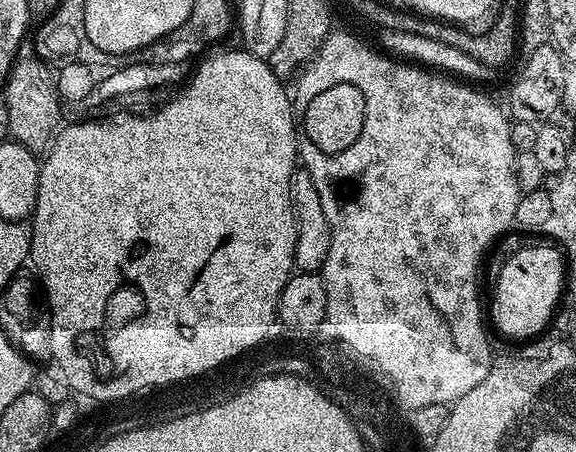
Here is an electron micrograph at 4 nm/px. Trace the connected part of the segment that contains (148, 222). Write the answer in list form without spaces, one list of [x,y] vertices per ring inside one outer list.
[[[236,48],[220,54],[216,54],[206,59],[198,68],[193,71],[190,79],[185,81],[182,91],[175,100],[170,100],[159,112],[154,112],[151,116],[142,116],[139,120],[126,120],[123,124],[70,124],[61,129],[55,135],[44,159],[40,164],[40,182],[38,189],[42,196],[36,194],[36,206],[33,215],[38,217],[38,226],[30,226],[30,255],[31,265],[34,264],[40,278],[44,299],[48,309],[48,341],[50,340],[50,352],[54,355],[54,360],[58,363],[57,371],[67,386],[75,393],[86,396],[87,401],[94,402],[96,397],[101,396],[121,396],[122,393],[132,392],[136,388],[142,388],[145,384],[162,383],[167,380],[176,380],[181,376],[188,376],[190,373],[201,372],[203,368],[210,368],[219,360],[232,356],[246,345],[252,344],[267,333],[267,325],[271,321],[271,312],[274,312],[275,297],[278,297],[279,288],[283,282],[289,282],[294,267],[294,251],[296,250],[296,222],[294,221],[294,211],[290,208],[290,179],[299,163],[298,158],[298,130],[296,127],[296,117],[291,93],[286,92],[287,85],[270,68],[269,61],[263,57],[253,55],[245,49]]]

